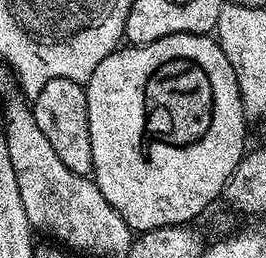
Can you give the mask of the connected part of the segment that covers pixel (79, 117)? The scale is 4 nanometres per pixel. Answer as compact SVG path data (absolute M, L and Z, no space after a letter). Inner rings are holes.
M53 79L40 89L32 101L36 125L44 132L44 137L56 149L56 157L72 169L72 173L89 176L94 170L92 165L92 141L88 133L88 101L85 86L71 79Z

